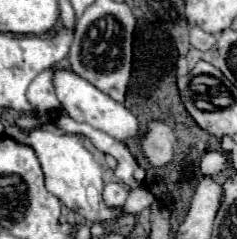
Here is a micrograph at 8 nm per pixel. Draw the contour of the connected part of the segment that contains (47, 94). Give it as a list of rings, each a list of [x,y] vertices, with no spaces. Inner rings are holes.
[[[44,69],[28,87],[28,101],[38,109],[38,115],[22,115],[16,123],[22,129],[32,129],[32,127],[40,127],[44,123],[52,123],[48,117],[48,111],[52,109],[60,109],[60,101],[56,97],[54,91],[54,71],[52,69]]]

